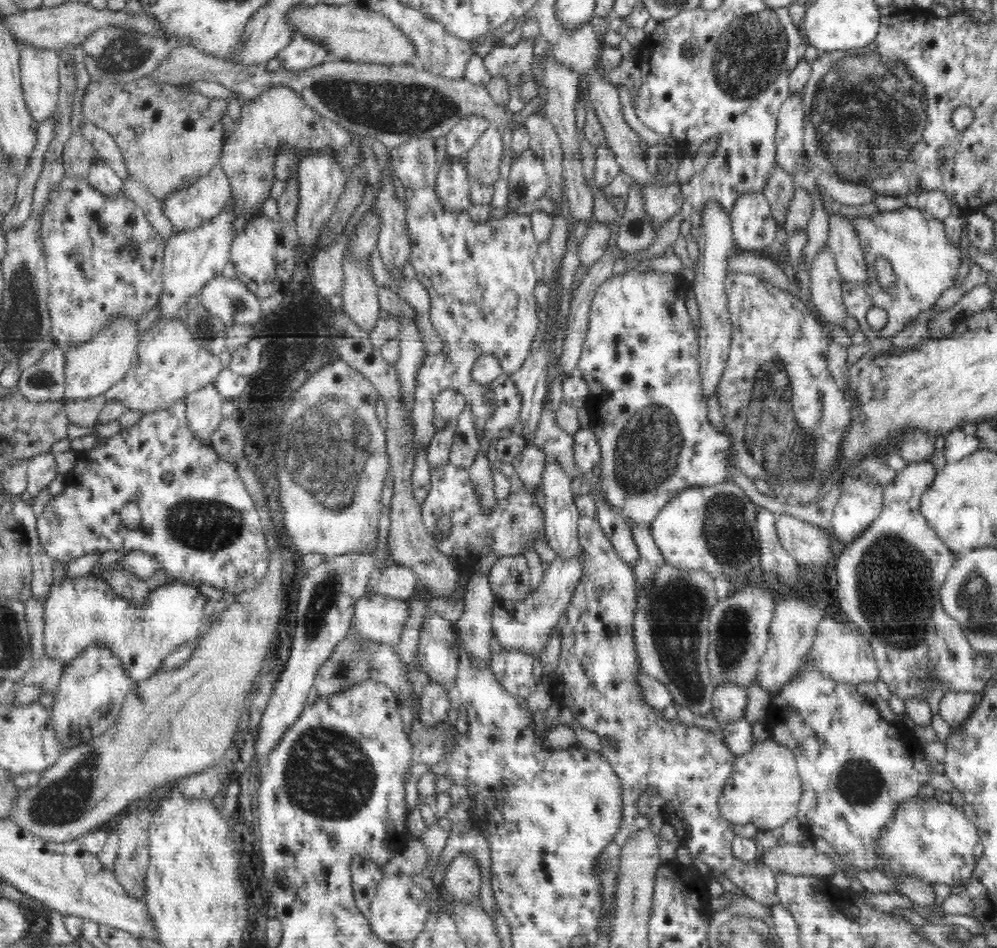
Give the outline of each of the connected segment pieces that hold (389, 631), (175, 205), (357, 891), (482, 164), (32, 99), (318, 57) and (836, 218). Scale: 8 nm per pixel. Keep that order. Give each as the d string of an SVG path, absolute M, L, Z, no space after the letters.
M374 593L356 602L351 623L366 639L395 646L402 639L409 615L409 602Z
M217 165L209 174L196 179L194 184L182 190L172 192L166 198L163 198L161 205L164 214L170 219L176 232L184 230L190 232L190 230L202 228L204 221L217 215L225 207L232 194L232 187L228 176L222 171L222 166Z
M354 854L354 857L350 870L354 901L356 901L356 907L366 917L369 914L371 902L375 899L376 887L386 874L370 858L362 859L357 854Z
M489 128L480 136L465 157L465 164L471 181L490 185L499 179L500 164L504 152L502 136L496 129Z
M29 44L20 45L19 65L24 101L36 125L50 119L58 106L59 53L39 49Z
M296 35L279 53L280 68L288 71L312 68L332 60L322 43Z
M840 214L830 215L826 246L832 249L836 266L845 282L853 282L858 286L868 284L871 274L852 221Z

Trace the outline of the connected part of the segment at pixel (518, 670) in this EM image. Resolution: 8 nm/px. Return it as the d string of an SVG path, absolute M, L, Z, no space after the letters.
M502 650L491 657L490 669L511 695L527 700L537 685L544 681L538 675L537 662L532 654Z

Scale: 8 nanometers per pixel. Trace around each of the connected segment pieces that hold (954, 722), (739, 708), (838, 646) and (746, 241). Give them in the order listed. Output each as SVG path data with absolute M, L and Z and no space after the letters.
M970 692L946 693L939 704L941 718L953 729L962 726L973 714L979 696Z
M724 681L714 689L711 713L720 726L726 726L728 722L745 717L747 700L748 689L746 687Z
M826 615L825 618L819 622L816 628L816 636L814 638L813 648L810 648L810 652L806 654L804 662L801 663L798 672L794 674L794 678L799 675L799 672L804 672L808 668L815 668L822 676L826 676L839 683L852 683L857 685L863 682L879 682L879 670L876 664L876 658L873 654L873 649L868 643L868 640L861 634L858 634L856 626L852 622L836 622L831 616Z
M762 191L743 192L729 210L733 238L741 250L769 253L776 238L776 219Z

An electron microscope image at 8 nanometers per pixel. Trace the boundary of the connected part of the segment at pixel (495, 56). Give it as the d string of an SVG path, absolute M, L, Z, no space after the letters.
M535 38L521 39L515 46L504 44L493 46L483 58L488 75L506 77L508 86L520 85L534 78L531 60L534 58Z

